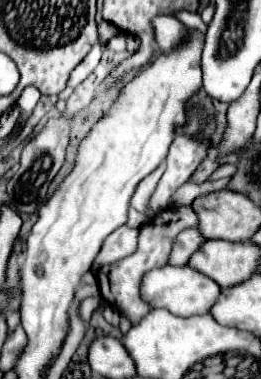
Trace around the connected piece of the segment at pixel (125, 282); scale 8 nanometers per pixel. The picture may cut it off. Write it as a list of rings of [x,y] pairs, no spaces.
[[[189,205],[181,207],[181,209],[161,211],[159,215],[155,215],[151,221],[147,221],[143,227],[139,227],[137,249],[131,255],[119,259],[117,263],[103,265],[97,271],[97,281],[99,281],[99,289],[101,289],[103,299],[107,303],[113,303],[119,311],[123,311],[131,319],[131,323],[137,323],[143,315],[147,315],[151,311],[151,307],[147,307],[147,303],[143,303],[143,299],[139,299],[139,279],[147,271],[165,265],[167,251],[171,249],[173,237],[179,233],[179,227],[195,227],[195,215],[189,209]]]

